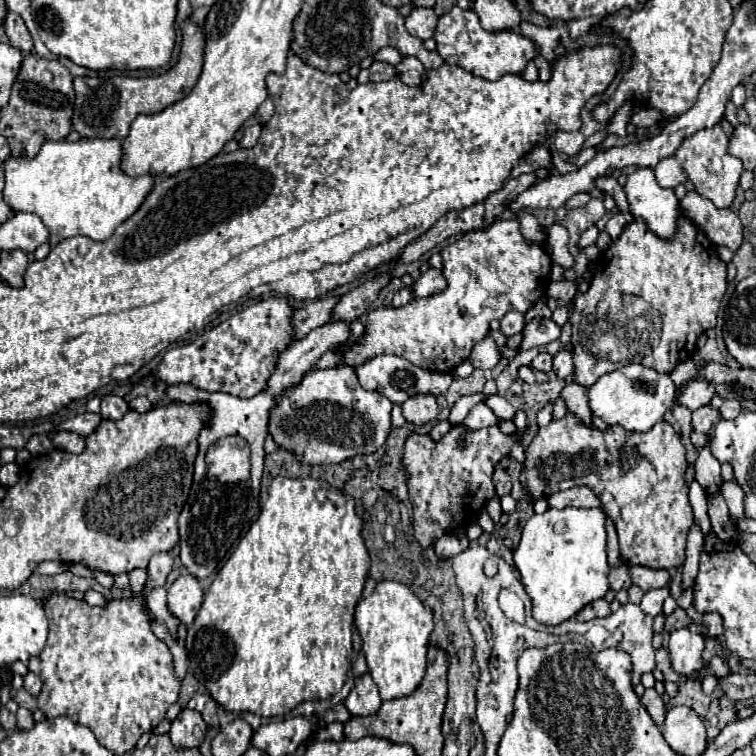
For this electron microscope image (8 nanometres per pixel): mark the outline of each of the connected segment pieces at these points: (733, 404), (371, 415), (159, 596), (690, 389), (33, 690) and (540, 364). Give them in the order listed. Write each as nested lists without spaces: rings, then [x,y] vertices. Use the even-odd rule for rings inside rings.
[[[724,400],[724,404],[720,406],[720,416],[724,420],[734,420],[740,414],[740,402],[738,400]]]
[[[342,362],[338,368],[308,370],[302,380],[284,394],[276,396],[276,406],[270,410],[268,432],[278,448],[292,452],[302,464],[336,464],[356,454],[372,454],[388,436],[392,402],[378,394],[360,388],[352,366]]]
[[[154,588],[154,590],[150,590],[148,594],[144,594],[144,598],[148,600],[150,612],[168,626],[168,632],[170,632],[172,640],[174,640],[176,644],[180,644],[180,640],[178,640],[178,626],[180,626],[180,622],[178,622],[178,618],[174,618],[174,614],[170,614],[170,610],[168,610],[168,604],[166,604],[166,588]]]
[[[692,380],[682,388],[682,394],[678,396],[678,404],[682,404],[688,410],[696,410],[700,406],[706,406],[710,398],[714,396],[714,388],[706,380]]]
[[[28,672],[28,674],[24,676],[24,688],[26,688],[32,696],[38,696],[40,690],[42,690],[42,680],[40,680],[40,676]]]
[[[542,352],[532,360],[532,368],[534,370],[542,370],[542,372],[550,372],[552,370],[552,356]]]

